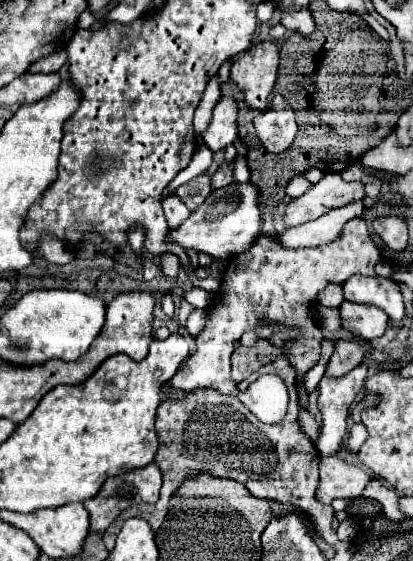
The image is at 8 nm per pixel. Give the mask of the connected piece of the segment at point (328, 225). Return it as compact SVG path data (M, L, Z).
M362 200L348 202L342 208L332 208L320 218L306 222L296 228L288 228L276 236L276 240L284 248L304 248L304 246L324 246L336 240L344 228L344 224L352 218L360 218L364 210Z

